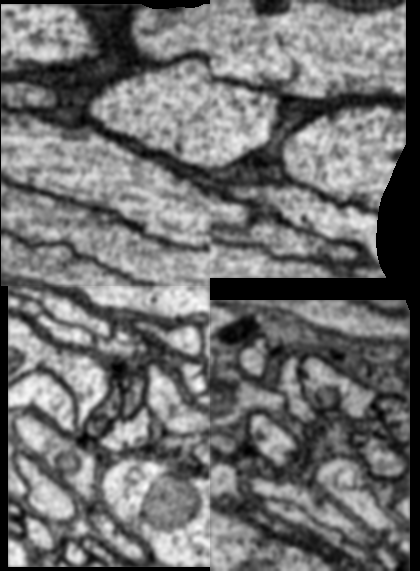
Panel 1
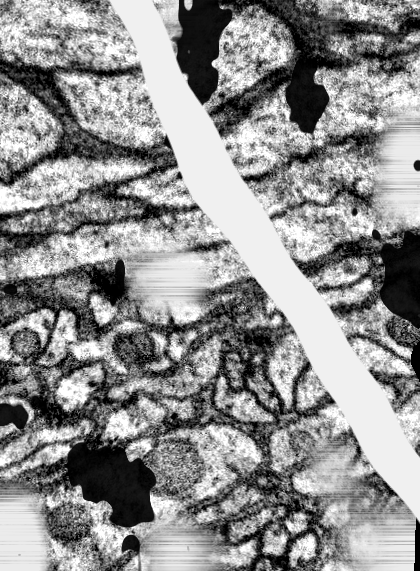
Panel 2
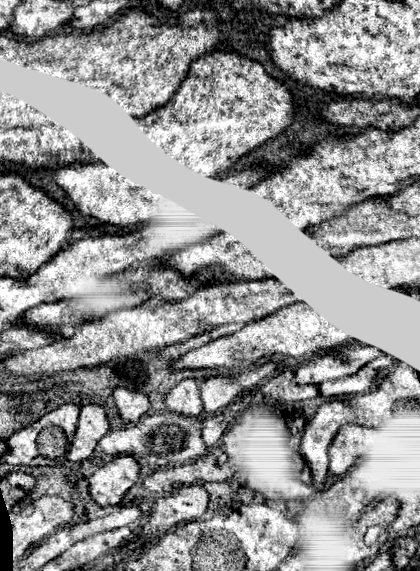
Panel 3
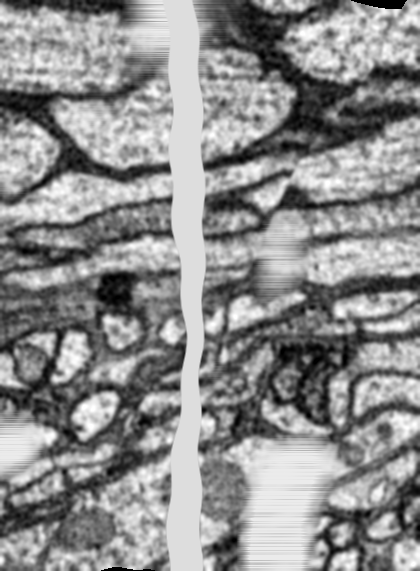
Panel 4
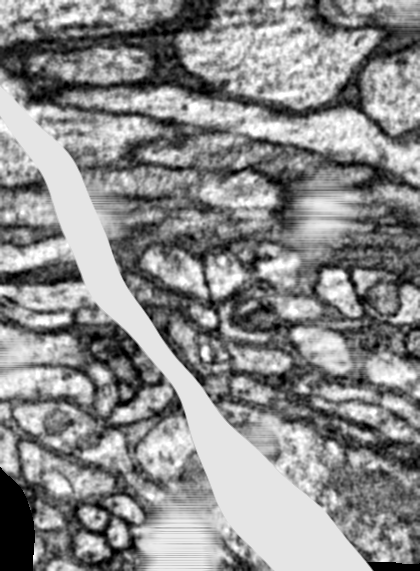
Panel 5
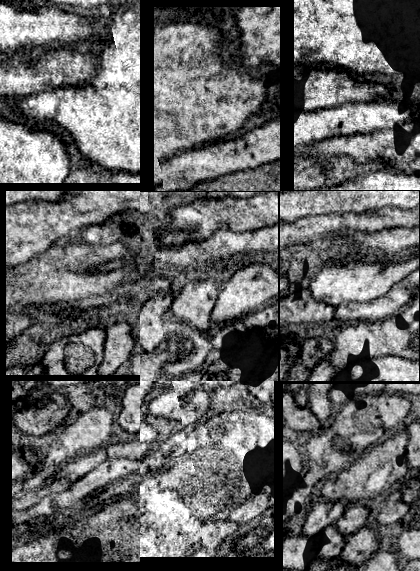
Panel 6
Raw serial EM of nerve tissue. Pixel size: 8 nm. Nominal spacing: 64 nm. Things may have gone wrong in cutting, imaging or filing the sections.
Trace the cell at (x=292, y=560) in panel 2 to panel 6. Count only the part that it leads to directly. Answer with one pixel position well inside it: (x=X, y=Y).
(x=360, y=546)

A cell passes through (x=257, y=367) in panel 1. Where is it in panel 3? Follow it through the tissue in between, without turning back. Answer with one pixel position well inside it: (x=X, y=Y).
(x=133, y=406)

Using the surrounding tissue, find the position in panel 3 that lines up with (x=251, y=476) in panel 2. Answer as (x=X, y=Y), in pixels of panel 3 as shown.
(x=285, y=557)

